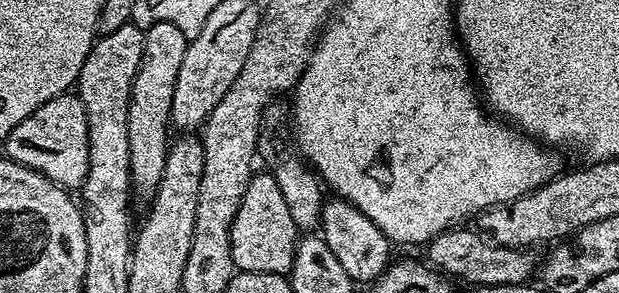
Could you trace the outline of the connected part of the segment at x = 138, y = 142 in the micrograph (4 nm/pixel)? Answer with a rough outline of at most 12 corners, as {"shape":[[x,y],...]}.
{"shape":[[145,30],[127,139],[134,198],[161,186],[187,39]]}

